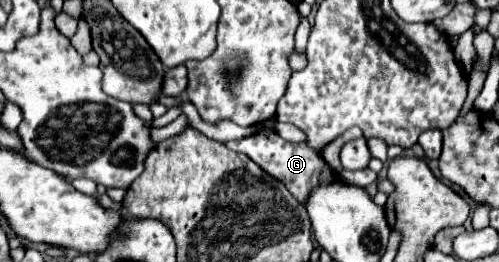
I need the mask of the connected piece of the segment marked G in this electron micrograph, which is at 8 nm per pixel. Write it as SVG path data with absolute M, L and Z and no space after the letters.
M260 128L258 132L242 138L242 140L232 140L226 142L226 146L234 152L242 152L246 154L250 160L254 160L264 172L268 172L270 176L274 176L276 180L284 182L286 188L296 196L296 200L300 200L302 204L308 202L310 194L314 188L324 186L324 184L334 184L336 178L340 178L328 164L326 160L320 156L320 152L316 152L316 148L308 146L308 142L300 142L300 144L292 144L284 138L278 136L278 132L274 128Z

